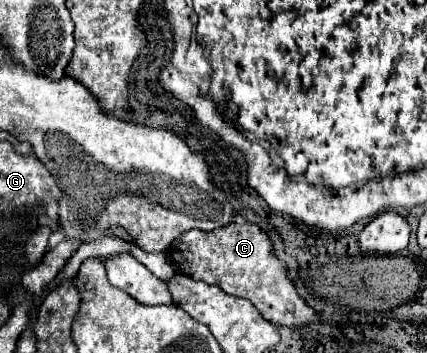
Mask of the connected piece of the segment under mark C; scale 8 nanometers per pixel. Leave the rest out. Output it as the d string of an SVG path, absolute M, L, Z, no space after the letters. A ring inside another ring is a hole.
M227 224L225 228L201 232L183 232L167 250L169 262L175 270L185 272L193 280L219 286L223 292L239 298L247 298L261 312L261 316L273 324L293 326L315 320L315 312L299 298L291 280L285 274L285 264L271 252L271 242L263 230L255 224Z

